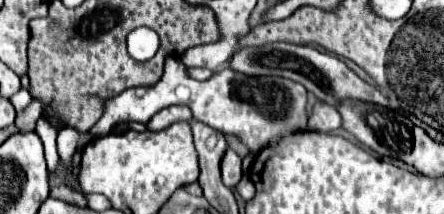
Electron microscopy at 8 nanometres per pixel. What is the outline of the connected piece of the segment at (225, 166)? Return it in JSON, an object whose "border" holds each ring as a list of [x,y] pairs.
{"border":[[[231,148],[223,156],[221,174],[223,174],[223,184],[227,188],[235,188],[243,176],[242,159]]]}

